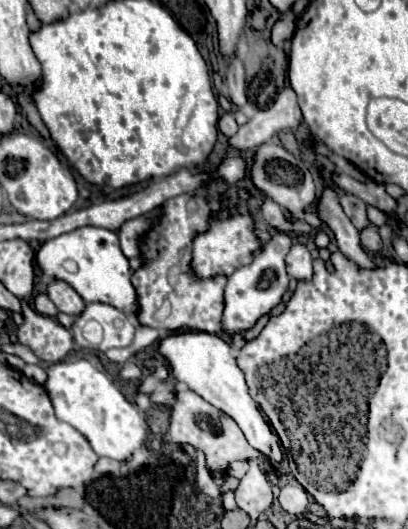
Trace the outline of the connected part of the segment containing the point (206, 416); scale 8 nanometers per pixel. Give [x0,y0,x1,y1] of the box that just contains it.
[169,386,255,476]

